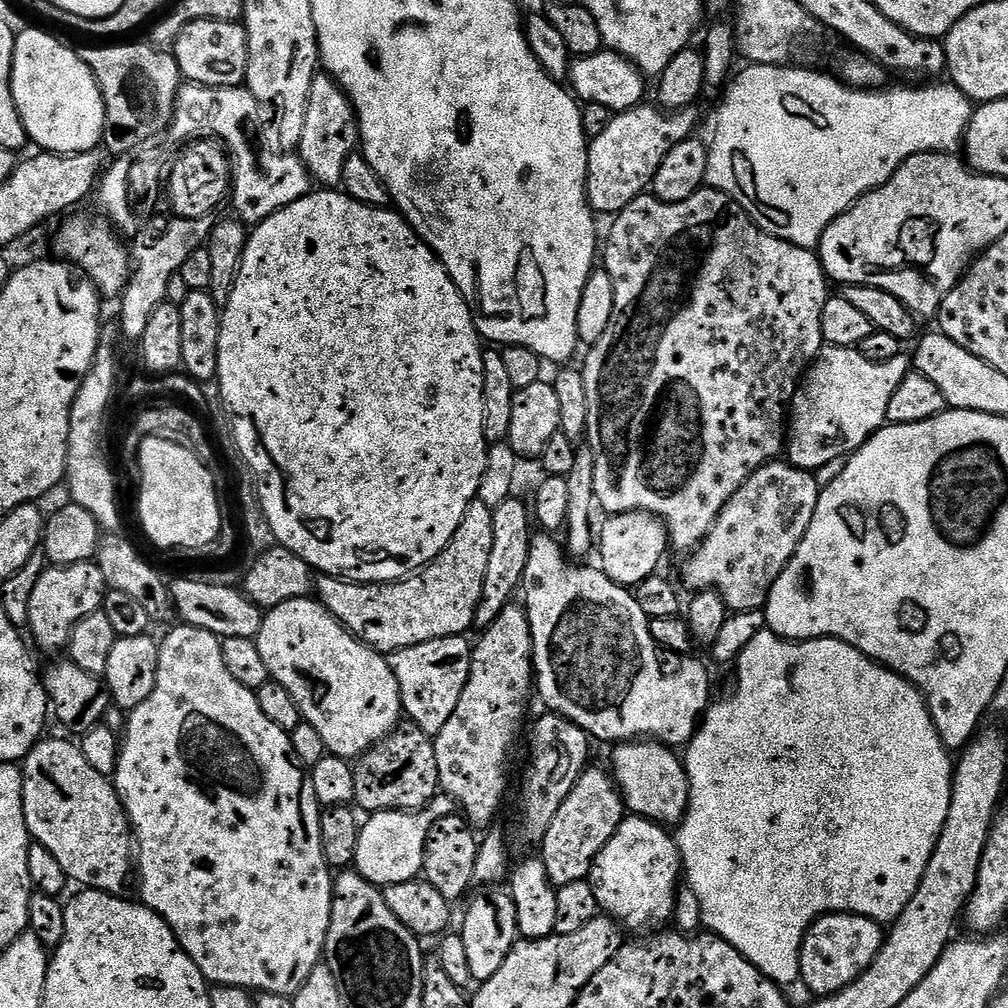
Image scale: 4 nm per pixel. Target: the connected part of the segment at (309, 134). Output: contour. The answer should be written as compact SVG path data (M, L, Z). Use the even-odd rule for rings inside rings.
M317 74L314 82L310 82L310 94L306 102L306 122L302 125L302 138L298 155L304 165L308 168L308 173L317 185L325 189L332 190L340 184L342 170L346 170L346 158L350 158L360 148L360 123L356 120L356 111L352 105L352 100L343 90L340 83L334 77L327 74Z

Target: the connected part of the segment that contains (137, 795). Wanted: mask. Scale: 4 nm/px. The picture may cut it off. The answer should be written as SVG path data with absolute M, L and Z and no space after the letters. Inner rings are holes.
M181 623L179 627L170 629L164 640L159 641L158 678L150 698L146 698L142 706L127 713L128 725L124 732L122 728L120 757L114 777L116 792L120 795L128 823L132 826L138 880L140 876L139 899L167 922L182 950L190 954L194 966L198 966L209 985L225 984L251 990L256 994L269 992L295 997L306 978L310 978L312 971L325 959L324 943L330 930L334 876L322 854L322 806L316 800L309 769L304 767L302 758L294 754L291 735L274 726L274 722L262 714L262 706L258 706L255 691L242 686L242 682L237 682L230 670L226 670L226 662L222 659L221 637L210 634L210 630L192 628L186 623Z

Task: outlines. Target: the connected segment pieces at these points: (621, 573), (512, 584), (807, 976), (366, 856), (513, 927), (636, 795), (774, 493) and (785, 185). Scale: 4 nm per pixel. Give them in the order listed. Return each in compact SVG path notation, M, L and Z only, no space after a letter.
M627 512L609 515L608 521L598 528L599 567L614 582L625 586L641 584L647 576L657 575L664 551L669 551L668 527L651 512Z
M519 498L502 502L492 509L494 518L494 546L490 546L490 563L486 565L486 578L482 582L482 598L478 602L476 611L477 629L488 628L506 610L506 606L513 603L512 596L521 591L526 574L526 558L530 558L530 542L534 535L534 520L530 515L530 508Z
M833 912L820 917L813 922L811 928L804 936L800 947L800 980L813 993L813 997L833 996L835 992L841 992L846 986L858 979L866 969L878 958L878 954L884 945L886 932L881 925L868 916L857 916L854 912Z
M448 802L445 808L431 810L405 810L402 812L373 812L360 825L355 871L366 882L383 890L398 882L410 882L421 875L424 868L424 852L429 851L428 836L432 826L444 817L457 813L457 805Z
M488 886L473 898L464 912L464 925L458 928L462 942L466 946L466 958L470 962L470 974L473 981L483 982L494 978L494 973L506 962L506 954L515 946L520 931L516 907L511 891L500 886Z
M640 738L635 742L620 742L612 752L610 771L616 787L624 798L627 811L634 816L645 816L665 826L679 825L688 812L690 786L688 772L683 759L675 756L669 745L659 743L651 738Z
M773 462L753 472L731 496L718 514L708 537L687 557L684 564L684 584L691 590L715 590L723 597L729 613L758 611L768 602L768 595L778 582L782 570L794 558L818 506L822 485L807 468L795 468L787 462Z
M748 64L744 69L735 73L734 79L723 89L724 101L716 112L716 133L708 144L708 178L707 187L717 188L719 192L725 192L732 199L748 211L748 217L752 219L762 230L770 235L782 238L794 246L802 246L813 250L819 249L822 234L844 213L851 208L857 200L860 200L868 192L875 188L881 188L914 154L923 152L946 152L961 147L964 131L974 111L973 101L967 94L958 90L955 84L945 82L937 88L892 88L887 90L865 90L863 88L850 88L847 84L827 76L824 72L811 72L808 66L789 66L779 68L769 64Z

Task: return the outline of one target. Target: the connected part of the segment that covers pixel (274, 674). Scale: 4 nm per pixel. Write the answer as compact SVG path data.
M305 598L303 600L291 600L290 602L282 602L282 606L274 606L264 612L264 621L260 627L259 634L255 638L258 650L262 654L262 658L266 661L268 667L268 675L275 683L286 686L286 690L290 690L290 698L294 698L294 702L298 702L300 707L300 715L310 726L314 726L314 730L318 730L325 749L331 755L340 756L344 760L352 762L364 755L365 752L380 741L387 738L389 734L398 727L402 720L402 709L400 706L400 691L398 690L398 678L394 678L392 673L392 665L381 653L375 652L373 648L369 648L367 644L356 639L352 633L348 632L334 619L323 604L316 598Z

